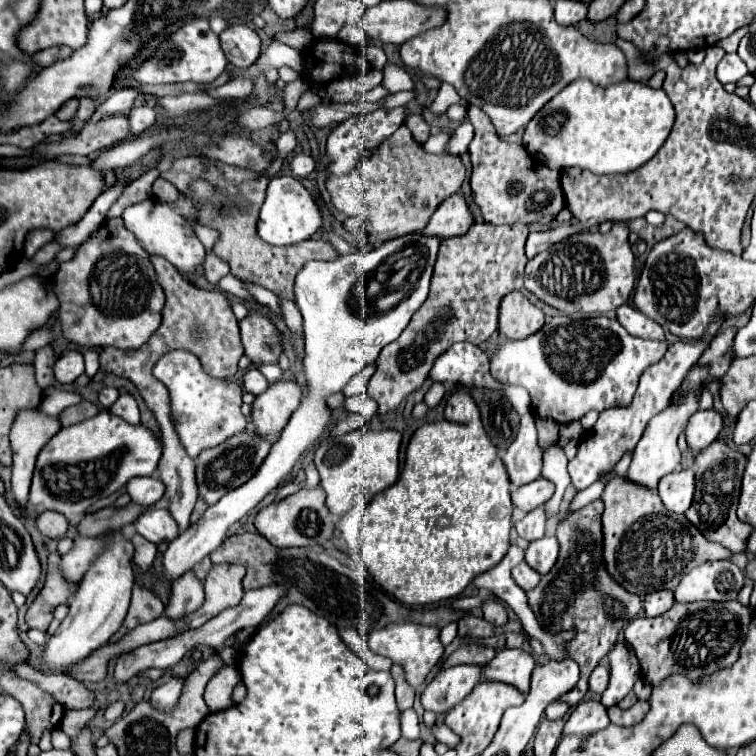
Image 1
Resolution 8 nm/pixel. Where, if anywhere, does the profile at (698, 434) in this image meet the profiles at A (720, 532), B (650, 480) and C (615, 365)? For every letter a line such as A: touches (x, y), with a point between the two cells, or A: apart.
A: touches (709, 445)
B: touches (688, 418)
C: apart

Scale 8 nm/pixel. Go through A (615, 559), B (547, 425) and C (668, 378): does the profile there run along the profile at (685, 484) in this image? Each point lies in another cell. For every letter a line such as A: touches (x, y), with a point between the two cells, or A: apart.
A: touches (666, 507)
B: apart
C: apart

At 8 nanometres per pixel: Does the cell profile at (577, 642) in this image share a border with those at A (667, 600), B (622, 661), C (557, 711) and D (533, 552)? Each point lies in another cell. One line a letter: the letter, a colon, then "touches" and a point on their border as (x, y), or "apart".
A: touches (641, 605)
B: touches (610, 650)
C: touches (564, 701)
D: touches (556, 559)

